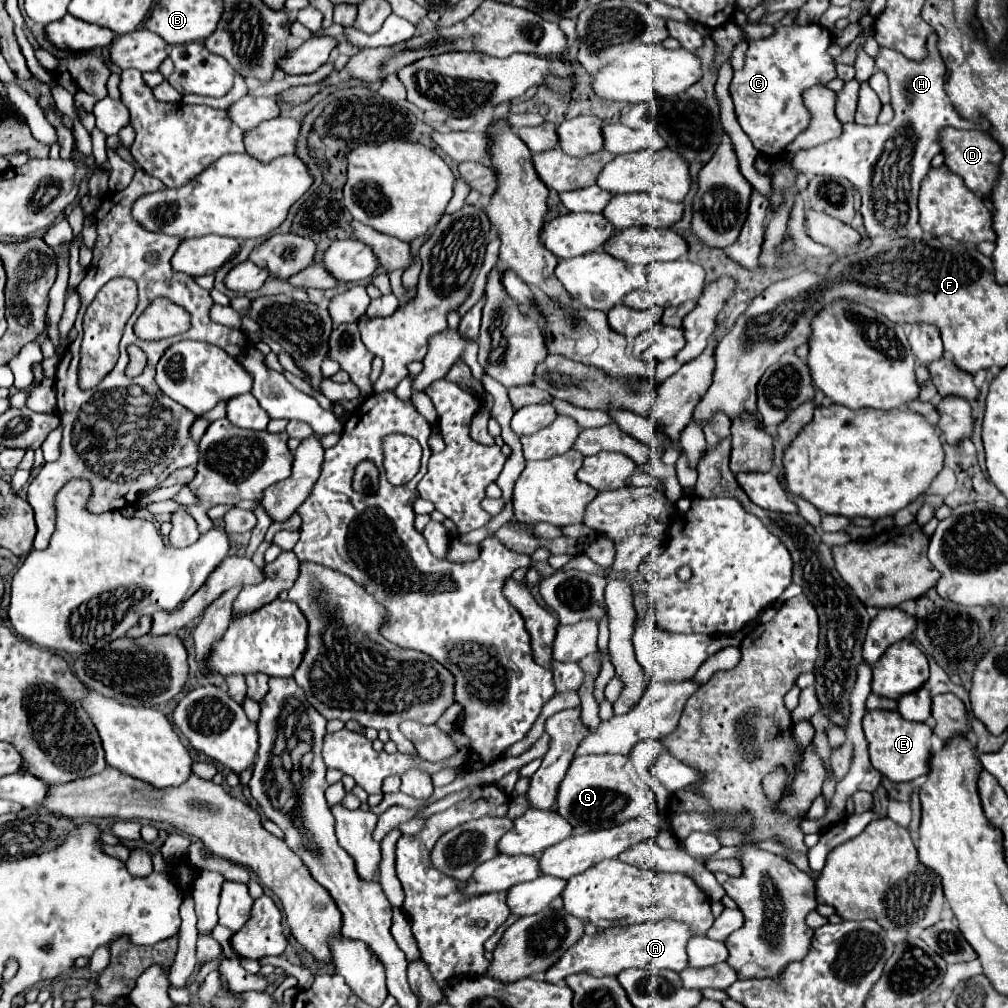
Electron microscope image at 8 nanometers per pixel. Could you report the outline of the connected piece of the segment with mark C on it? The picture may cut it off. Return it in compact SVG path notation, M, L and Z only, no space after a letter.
M817 23L777 25L773 35L749 41L745 67L733 73L729 91L737 121L759 153L781 159L787 145L811 125L811 113L803 105L801 93L815 85L827 85L837 77L835 61L827 51L829 45L831 31Z

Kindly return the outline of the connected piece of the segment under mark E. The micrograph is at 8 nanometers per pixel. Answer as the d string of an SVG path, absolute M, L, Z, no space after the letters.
M869 711L863 717L863 731L869 741L869 757L871 765L895 783L919 781L929 773L929 757L931 757L931 727L927 723L903 721L897 711Z

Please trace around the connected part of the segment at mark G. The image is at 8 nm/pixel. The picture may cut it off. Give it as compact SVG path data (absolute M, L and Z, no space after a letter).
M585 755L575 757L557 791L557 813L571 823L577 833L595 829L611 829L629 819L651 815L657 811L655 795L649 787L637 787L623 771L623 755Z

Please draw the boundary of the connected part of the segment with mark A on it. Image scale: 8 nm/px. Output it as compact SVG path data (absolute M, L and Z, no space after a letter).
M649 921L643 925L605 929L595 935L583 935L563 957L545 971L545 981L559 983L573 973L589 973L593 977L617 977L625 969L671 969L683 971L687 967L685 945L691 939L687 925L679 921Z

